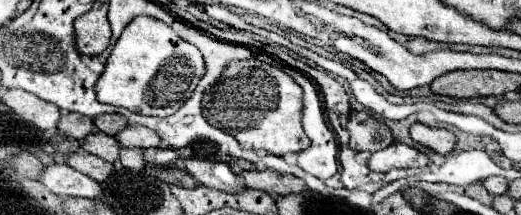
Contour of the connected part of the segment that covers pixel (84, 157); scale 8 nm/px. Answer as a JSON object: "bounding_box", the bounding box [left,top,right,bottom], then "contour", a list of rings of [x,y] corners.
{"bounding_box":[68,150,114,182],"contour":[[[80,150],[76,154],[70,154],[68,156],[68,164],[74,170],[78,170],[78,172],[90,176],[90,178],[94,178],[96,182],[104,182],[110,176],[110,172],[114,170],[114,166],[110,162],[104,162],[102,158],[92,156],[92,154],[84,152],[84,150]]]}

